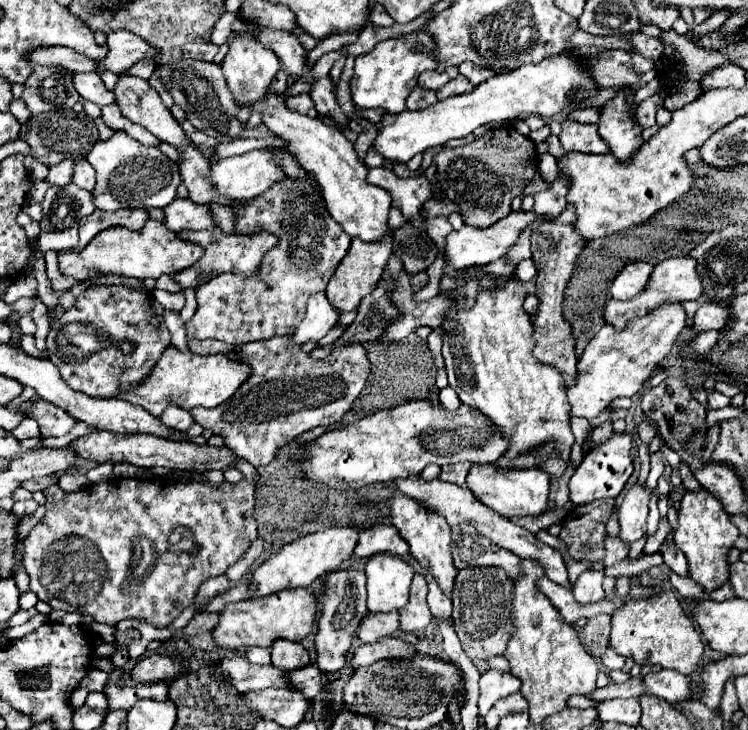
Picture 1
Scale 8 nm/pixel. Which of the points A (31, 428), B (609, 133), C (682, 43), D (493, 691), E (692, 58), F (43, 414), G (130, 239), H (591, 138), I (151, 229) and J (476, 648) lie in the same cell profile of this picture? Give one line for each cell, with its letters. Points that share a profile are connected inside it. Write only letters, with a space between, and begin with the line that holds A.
A
B
C E
D
F
G I
H
J

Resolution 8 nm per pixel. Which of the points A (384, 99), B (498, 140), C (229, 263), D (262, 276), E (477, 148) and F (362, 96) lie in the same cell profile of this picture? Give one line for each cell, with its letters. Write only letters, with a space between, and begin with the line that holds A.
A F
B E
C
D

